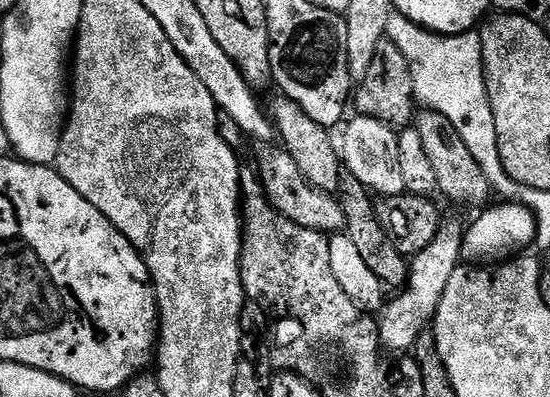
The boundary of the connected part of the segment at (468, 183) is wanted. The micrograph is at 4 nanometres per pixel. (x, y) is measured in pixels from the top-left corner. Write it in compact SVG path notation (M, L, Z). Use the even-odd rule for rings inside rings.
M423 110L416 115L413 127L417 134L421 134L421 143L429 162L433 166L433 171L437 177L438 195L448 196L455 204L483 204L493 196L489 178L485 178L481 166L477 166L477 158L469 154L469 146L461 142L461 134L453 130L453 122L441 114L430 110Z

